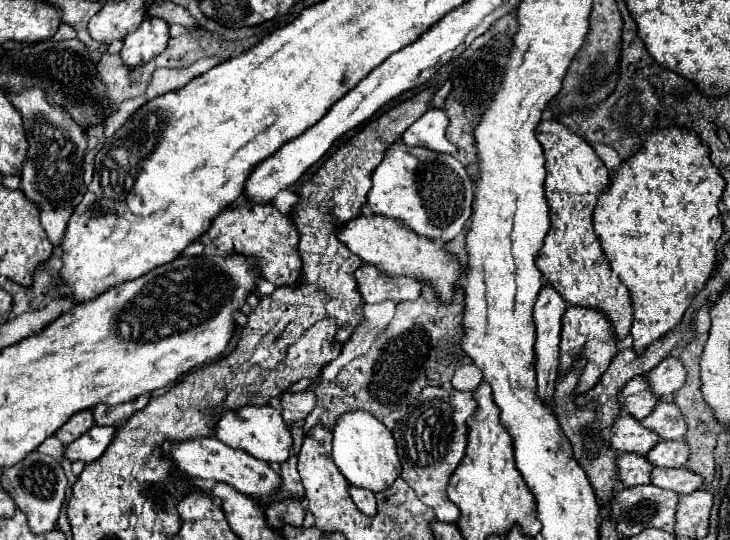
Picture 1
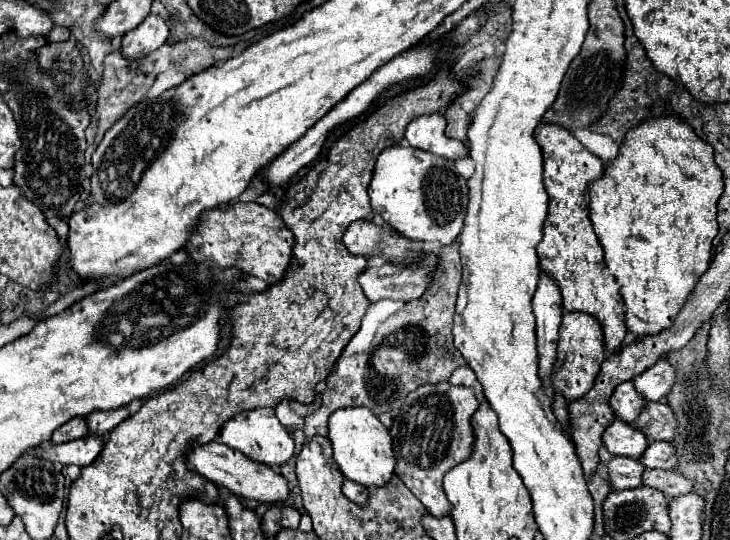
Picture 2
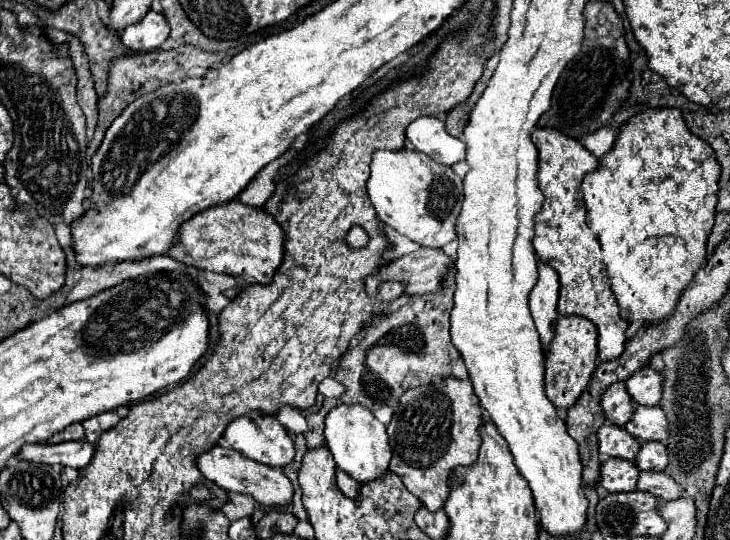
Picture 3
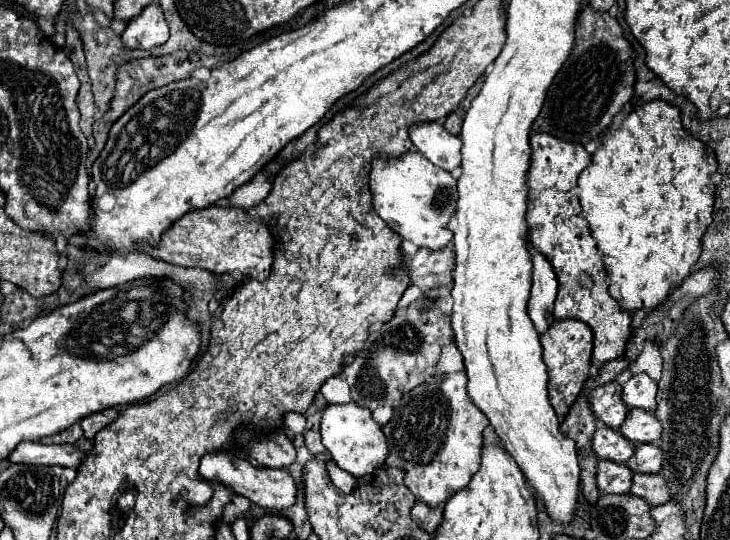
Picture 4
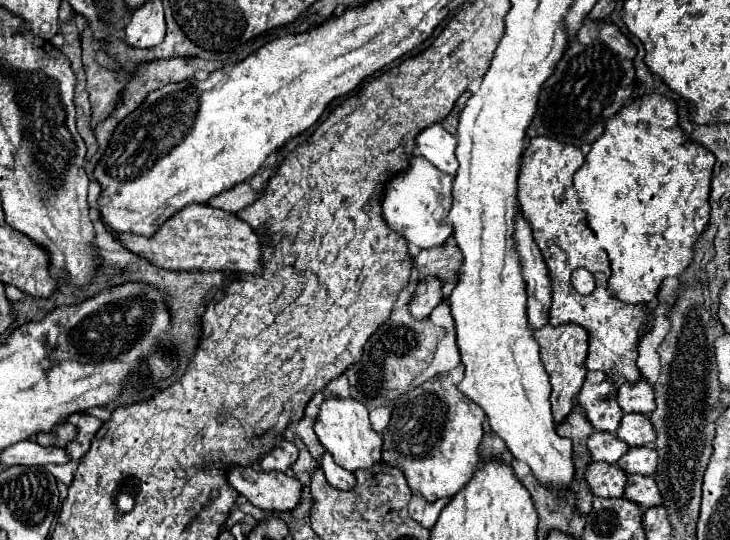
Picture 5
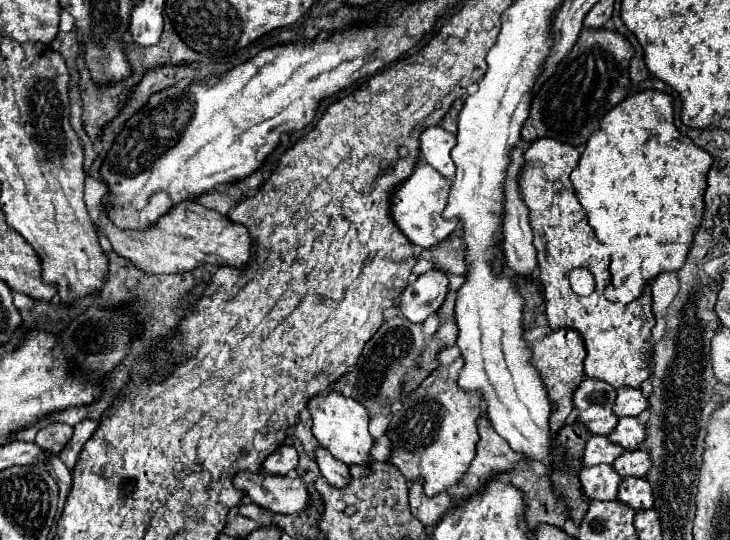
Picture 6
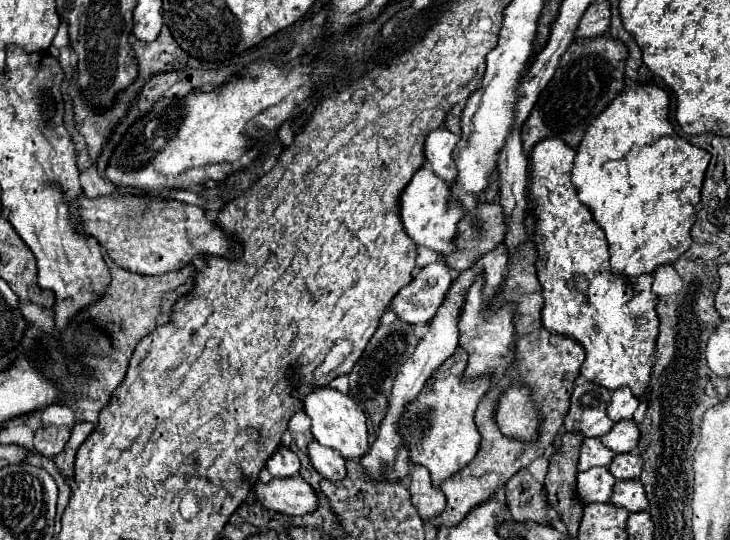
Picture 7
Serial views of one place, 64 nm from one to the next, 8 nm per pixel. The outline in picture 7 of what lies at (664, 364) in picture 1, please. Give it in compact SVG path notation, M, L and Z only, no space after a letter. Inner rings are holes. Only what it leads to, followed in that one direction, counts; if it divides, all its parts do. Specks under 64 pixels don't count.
M622 386L622 388L612 392L612 402L608 406L608 416L612 416L614 422L630 420L632 414L636 412L638 404L640 404L640 400L636 400L632 390L628 386Z

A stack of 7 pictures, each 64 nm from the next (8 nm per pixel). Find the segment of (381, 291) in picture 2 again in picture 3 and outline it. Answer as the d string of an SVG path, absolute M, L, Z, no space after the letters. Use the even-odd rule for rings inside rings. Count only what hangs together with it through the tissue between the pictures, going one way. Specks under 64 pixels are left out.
M418 248L414 254L392 260L380 266L374 274L366 276L366 294L370 298L376 298L384 282L402 282L406 286L406 294L410 296L436 292L450 262L452 258L446 256L442 250Z

